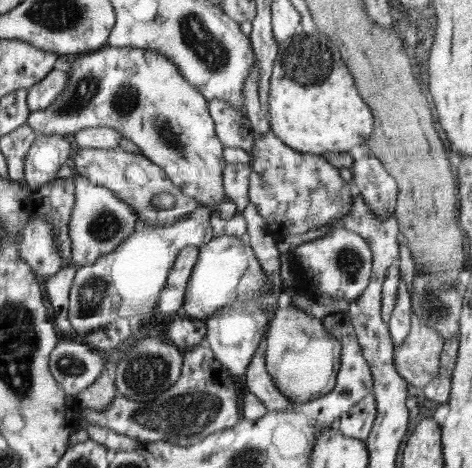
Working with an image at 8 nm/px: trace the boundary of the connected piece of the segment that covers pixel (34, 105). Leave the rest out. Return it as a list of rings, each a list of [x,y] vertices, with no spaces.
[[[67,60],[60,62],[54,71],[39,83],[28,89],[26,103],[30,112],[45,110],[66,89],[70,74],[66,67]]]

